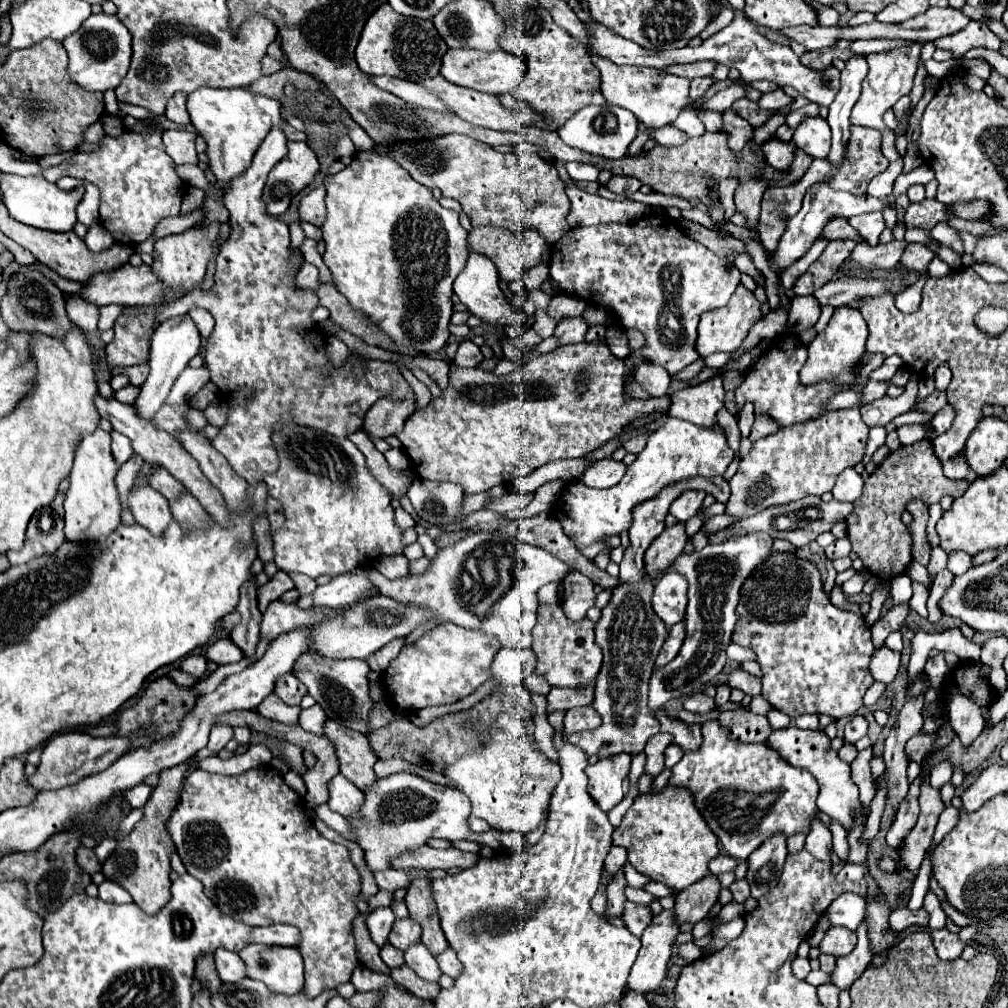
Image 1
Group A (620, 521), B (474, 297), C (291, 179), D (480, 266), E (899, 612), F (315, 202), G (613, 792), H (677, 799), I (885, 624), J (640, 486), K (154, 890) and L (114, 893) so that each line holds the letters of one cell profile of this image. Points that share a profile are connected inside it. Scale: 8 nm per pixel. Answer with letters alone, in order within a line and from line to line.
A J
B D
C
E I
F
G
H
K
L

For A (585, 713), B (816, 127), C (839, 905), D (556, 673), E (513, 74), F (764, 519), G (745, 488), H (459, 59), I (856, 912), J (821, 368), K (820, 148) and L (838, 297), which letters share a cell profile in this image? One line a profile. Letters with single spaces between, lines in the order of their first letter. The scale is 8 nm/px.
A
B K
C I
D
E H
F
G
J
L

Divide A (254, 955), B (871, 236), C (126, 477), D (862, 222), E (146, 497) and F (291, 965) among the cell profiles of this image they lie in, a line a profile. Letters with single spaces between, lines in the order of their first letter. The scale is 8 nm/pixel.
A F
B D
C
E

